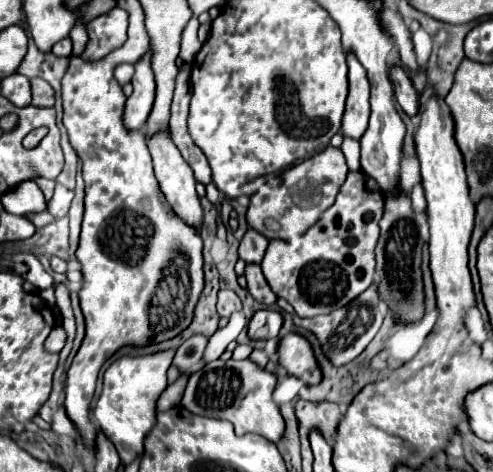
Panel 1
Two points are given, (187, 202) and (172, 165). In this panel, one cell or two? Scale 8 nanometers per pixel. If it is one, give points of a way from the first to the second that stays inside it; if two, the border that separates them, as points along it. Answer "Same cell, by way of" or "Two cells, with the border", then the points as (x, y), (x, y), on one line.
Same cell, by way of (175, 185)

